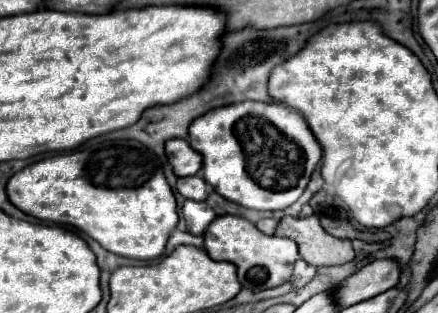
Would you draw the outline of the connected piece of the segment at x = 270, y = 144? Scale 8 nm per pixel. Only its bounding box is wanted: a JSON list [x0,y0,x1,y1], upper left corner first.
[189,101,321,211]

